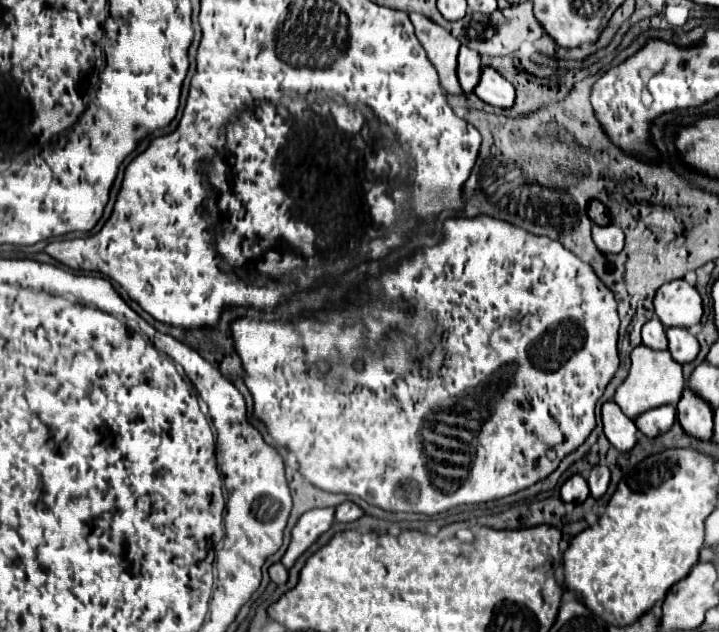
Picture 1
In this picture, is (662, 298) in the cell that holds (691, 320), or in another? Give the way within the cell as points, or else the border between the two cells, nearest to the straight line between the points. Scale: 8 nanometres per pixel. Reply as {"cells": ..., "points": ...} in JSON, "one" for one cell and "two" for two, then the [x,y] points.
{"cells":"one","points":[[674,307]]}

